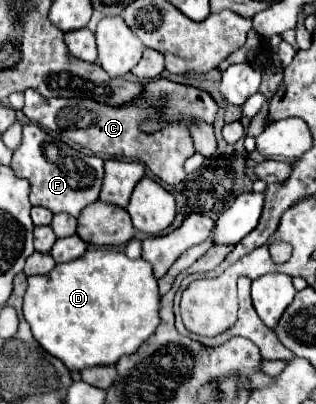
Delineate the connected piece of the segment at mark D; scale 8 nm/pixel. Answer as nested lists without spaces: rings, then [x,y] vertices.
[[[87,250],[81,258],[57,264],[47,276],[29,276],[23,298],[23,318],[29,322],[33,338],[69,370],[115,364],[121,356],[133,354],[159,324],[159,290],[151,264],[131,260],[115,250]]]

